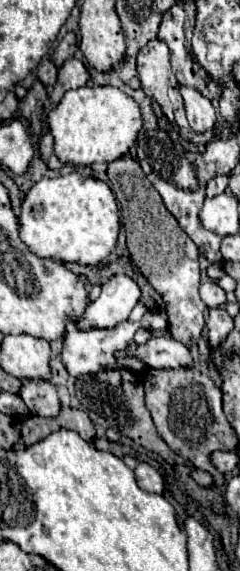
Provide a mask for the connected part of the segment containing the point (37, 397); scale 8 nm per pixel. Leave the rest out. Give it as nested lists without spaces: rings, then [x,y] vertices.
[[[28,380],[28,382],[24,382],[20,396],[26,402],[30,414],[54,418],[60,412],[60,400],[56,394],[56,386],[52,382]]]

